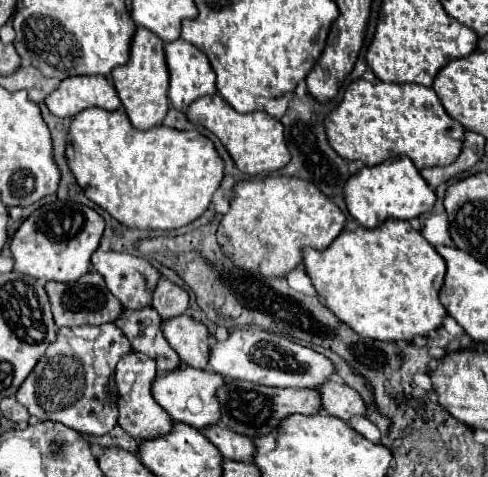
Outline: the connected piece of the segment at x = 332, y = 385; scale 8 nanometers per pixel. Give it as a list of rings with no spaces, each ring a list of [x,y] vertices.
[[[328,380],[328,384],[322,384],[318,388],[322,398],[322,410],[326,410],[330,416],[336,416],[340,420],[350,420],[352,416],[364,416],[366,406],[356,390],[352,390],[346,384],[338,384],[334,380]]]

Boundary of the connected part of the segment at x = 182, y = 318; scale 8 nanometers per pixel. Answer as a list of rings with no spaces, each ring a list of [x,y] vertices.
[[[186,314],[174,316],[172,320],[162,320],[162,332],[168,344],[176,350],[180,360],[192,368],[208,366],[210,352],[210,332],[202,322],[192,320]]]

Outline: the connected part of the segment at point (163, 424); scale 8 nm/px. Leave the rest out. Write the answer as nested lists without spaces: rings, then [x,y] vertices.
[[[128,352],[128,356],[122,356],[120,364],[116,364],[114,380],[118,388],[118,402],[116,402],[118,404],[118,424],[136,440],[160,436],[160,432],[164,434],[172,426],[172,420],[166,416],[164,408],[160,408],[156,400],[152,398],[150,386],[152,386],[154,376],[156,376],[156,364],[140,352]]]

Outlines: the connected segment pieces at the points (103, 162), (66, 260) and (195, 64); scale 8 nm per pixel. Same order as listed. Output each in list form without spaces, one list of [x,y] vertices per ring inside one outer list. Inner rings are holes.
[[[88,108],[78,112],[72,120],[70,140],[66,144],[66,162],[86,198],[104,208],[120,224],[140,230],[172,230],[194,222],[210,206],[212,194],[224,176],[222,158],[214,144],[200,132],[174,130],[168,126],[138,130],[130,124],[124,112],[108,112],[102,108]]]
[[[50,202],[34,210],[10,238],[10,252],[14,258],[14,270],[42,280],[74,282],[90,268],[90,256],[100,244],[104,232],[102,216],[82,204],[74,202]]]
[[[182,38],[164,46],[170,74],[168,98],[176,110],[188,108],[194,100],[216,94],[216,76],[202,52]]]

